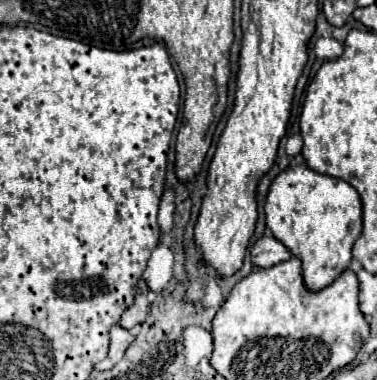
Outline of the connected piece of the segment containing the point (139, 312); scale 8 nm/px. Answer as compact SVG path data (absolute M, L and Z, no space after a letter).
M140 279L137 284L137 296L131 308L127 308L119 320L119 326L131 330L133 326L141 324L147 314L149 314L149 304L151 304L151 296L149 296L149 289L144 279Z

